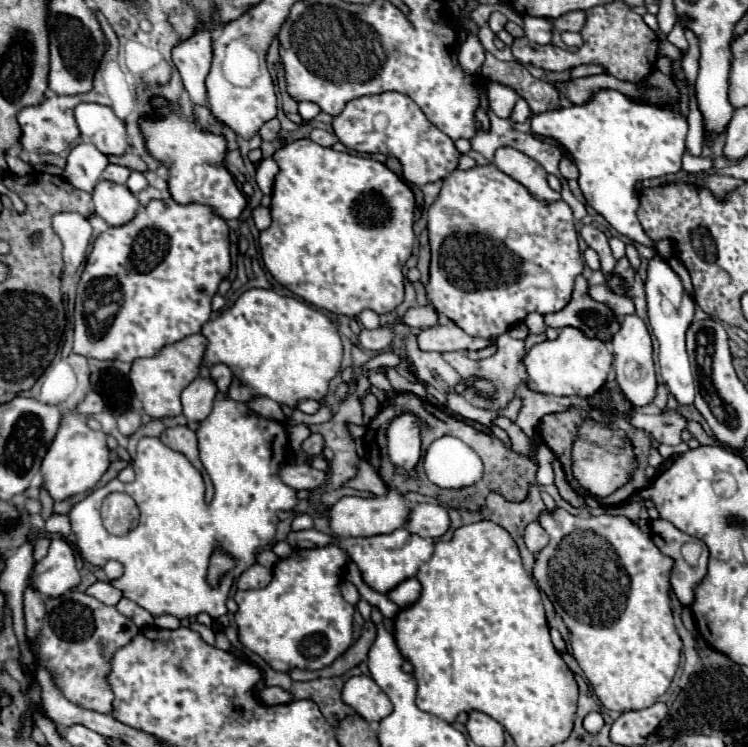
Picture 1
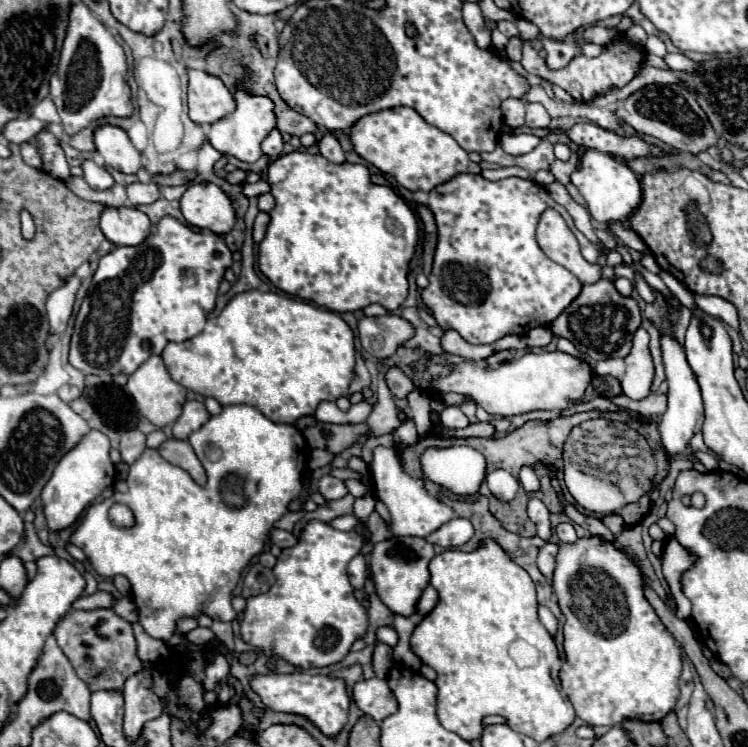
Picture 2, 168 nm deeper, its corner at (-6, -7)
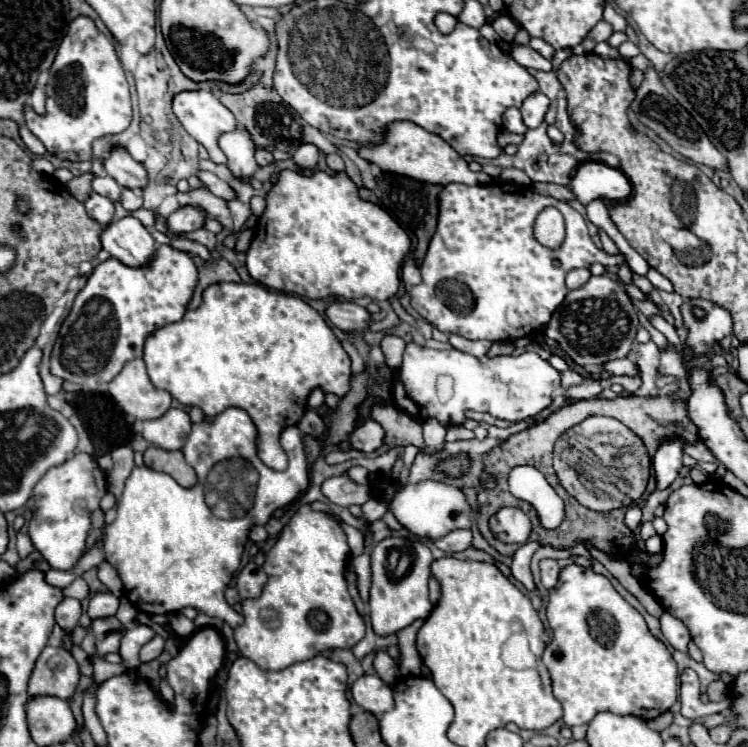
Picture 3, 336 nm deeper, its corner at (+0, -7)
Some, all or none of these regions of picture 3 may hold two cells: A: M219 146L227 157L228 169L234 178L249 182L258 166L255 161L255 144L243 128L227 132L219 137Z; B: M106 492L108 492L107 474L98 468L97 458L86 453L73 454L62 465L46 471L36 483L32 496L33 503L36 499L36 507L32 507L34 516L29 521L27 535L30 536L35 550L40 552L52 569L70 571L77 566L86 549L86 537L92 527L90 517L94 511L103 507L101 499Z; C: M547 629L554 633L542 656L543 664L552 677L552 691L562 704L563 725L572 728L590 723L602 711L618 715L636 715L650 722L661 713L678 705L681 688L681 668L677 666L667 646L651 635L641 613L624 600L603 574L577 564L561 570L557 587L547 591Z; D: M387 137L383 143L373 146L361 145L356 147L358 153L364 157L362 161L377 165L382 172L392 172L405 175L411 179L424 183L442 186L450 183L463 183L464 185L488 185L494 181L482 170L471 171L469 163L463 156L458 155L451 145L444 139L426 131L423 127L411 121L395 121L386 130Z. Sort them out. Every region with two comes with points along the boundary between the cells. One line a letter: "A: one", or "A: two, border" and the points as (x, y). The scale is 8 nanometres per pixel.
A: one
B: one
C: one
D: one

